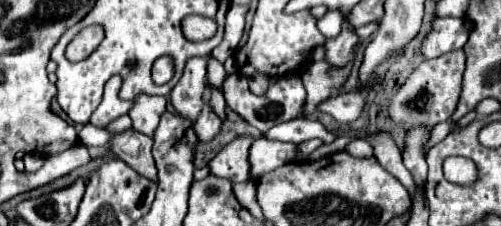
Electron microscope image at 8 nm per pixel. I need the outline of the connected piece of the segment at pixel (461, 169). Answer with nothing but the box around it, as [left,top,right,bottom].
[443,158,477,184]

